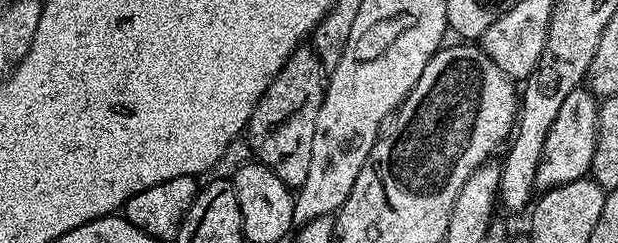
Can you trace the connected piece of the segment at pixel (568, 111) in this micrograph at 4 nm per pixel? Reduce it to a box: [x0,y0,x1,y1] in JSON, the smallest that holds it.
[535,86,599,192]

